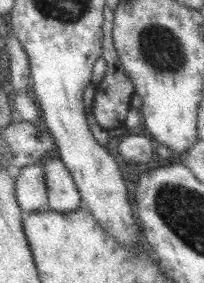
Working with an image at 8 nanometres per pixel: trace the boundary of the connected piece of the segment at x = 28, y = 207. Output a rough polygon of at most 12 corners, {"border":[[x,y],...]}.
{"border":[[26,165],[16,174],[25,212],[48,211],[46,166]]}

